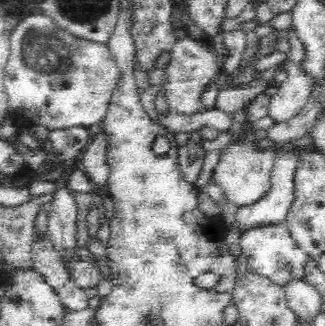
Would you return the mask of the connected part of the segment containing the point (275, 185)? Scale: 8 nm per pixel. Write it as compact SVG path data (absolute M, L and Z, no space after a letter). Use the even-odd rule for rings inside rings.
M285 148L276 153L275 159L268 175L269 181L266 192L249 206L238 208L236 221L241 231L256 225L270 225L286 222L288 214L296 202L296 183L294 182L297 162L299 161L300 151L292 148Z

